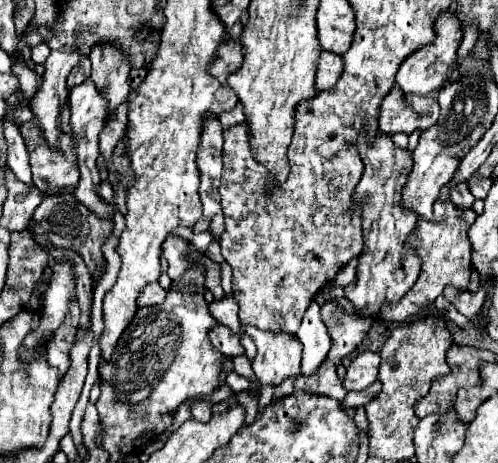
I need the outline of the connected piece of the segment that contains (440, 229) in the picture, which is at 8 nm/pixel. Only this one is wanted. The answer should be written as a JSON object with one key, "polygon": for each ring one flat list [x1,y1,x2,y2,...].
{"polygon":[[437,200,433,206,433,218,431,220,417,220,415,230,409,234,405,248,415,252,421,258,421,274,415,282,415,286,395,304,383,304,381,312,377,316,379,322,407,322,415,316,427,314,433,310,433,302,447,286,453,286,457,290,467,290,469,276,471,276,471,242,469,242,469,228,475,222,477,214,473,210,461,212,451,202]]}

